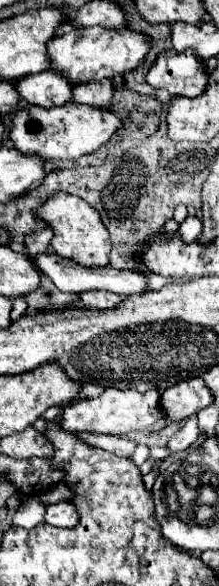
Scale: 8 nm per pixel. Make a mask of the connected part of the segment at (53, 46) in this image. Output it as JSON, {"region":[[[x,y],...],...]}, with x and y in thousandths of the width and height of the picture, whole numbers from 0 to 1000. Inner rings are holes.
{"region":[[[580,46],[562,49],[333,49],[297,60],[242,63],[215,73],[215,90],[233,101],[233,118],[297,128],[324,145],[507,135],[525,128],[571,128],[607,121],[680,90],[680,67],[653,56],[616,56]]]}

